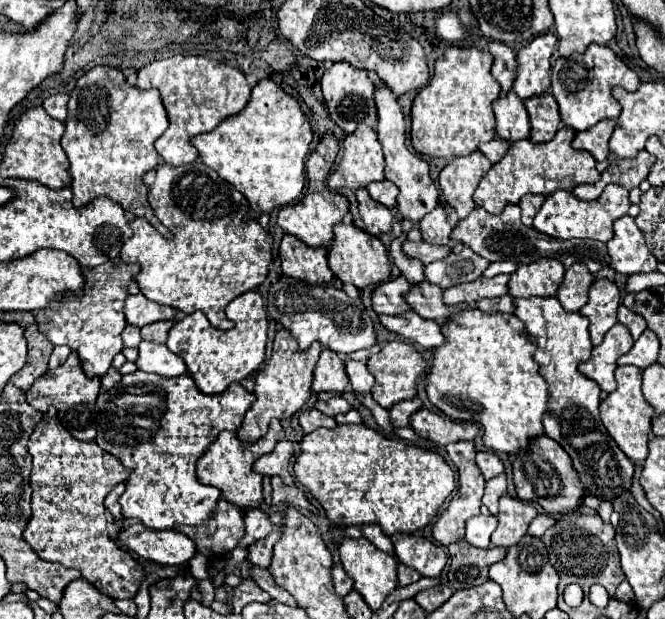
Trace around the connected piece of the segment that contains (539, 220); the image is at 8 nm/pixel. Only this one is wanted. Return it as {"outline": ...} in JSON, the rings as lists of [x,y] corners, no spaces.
{"outline":[[[610,184],[604,188],[602,196],[596,200],[578,200],[572,192],[566,190],[558,190],[556,194],[546,196],[542,208],[538,210],[536,218],[534,218],[534,228],[552,236],[552,238],[560,238],[560,240],[570,240],[570,238],[592,238],[592,240],[600,240],[600,242],[608,242],[614,234],[612,234],[612,222],[622,218],[624,214],[628,214],[630,208],[630,200],[628,200],[628,190],[624,190],[622,186]]]}

